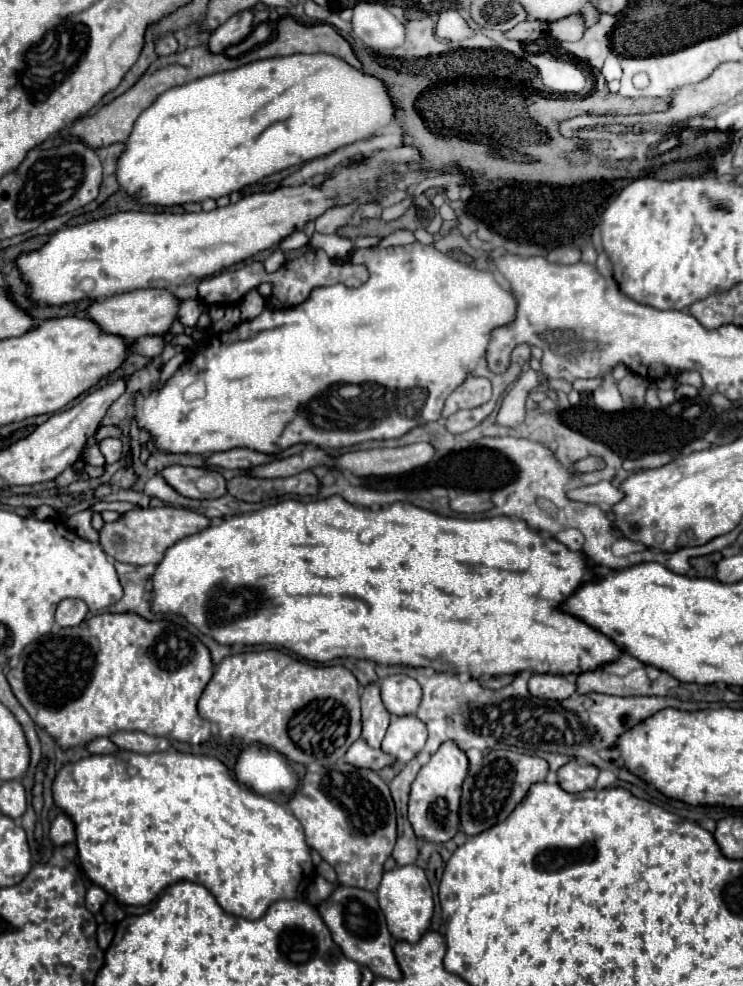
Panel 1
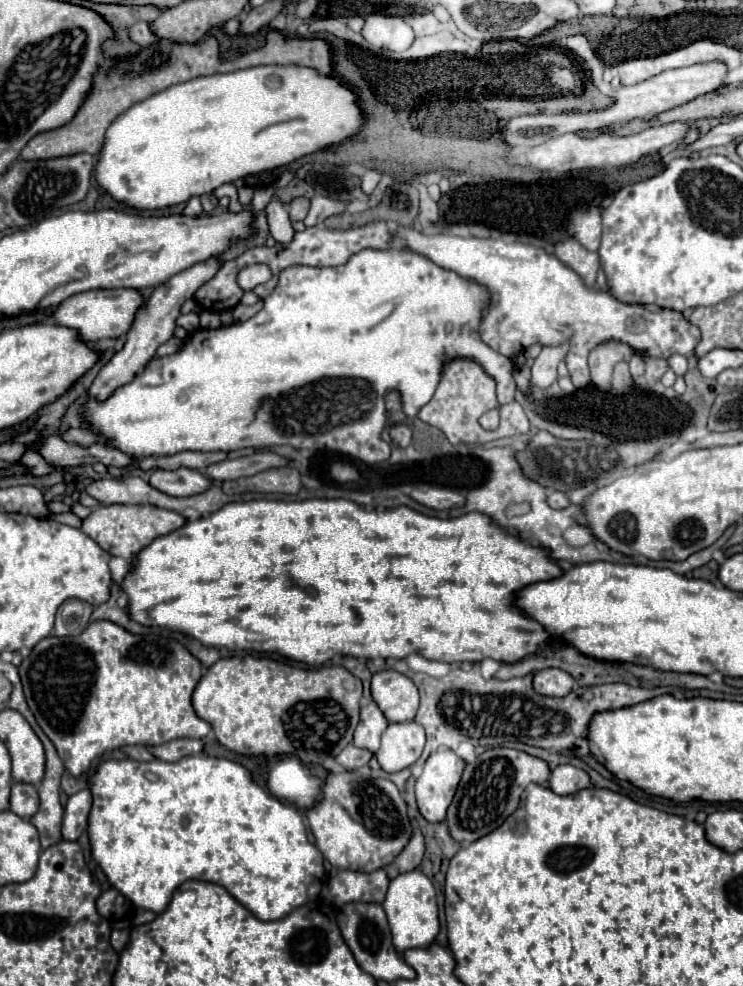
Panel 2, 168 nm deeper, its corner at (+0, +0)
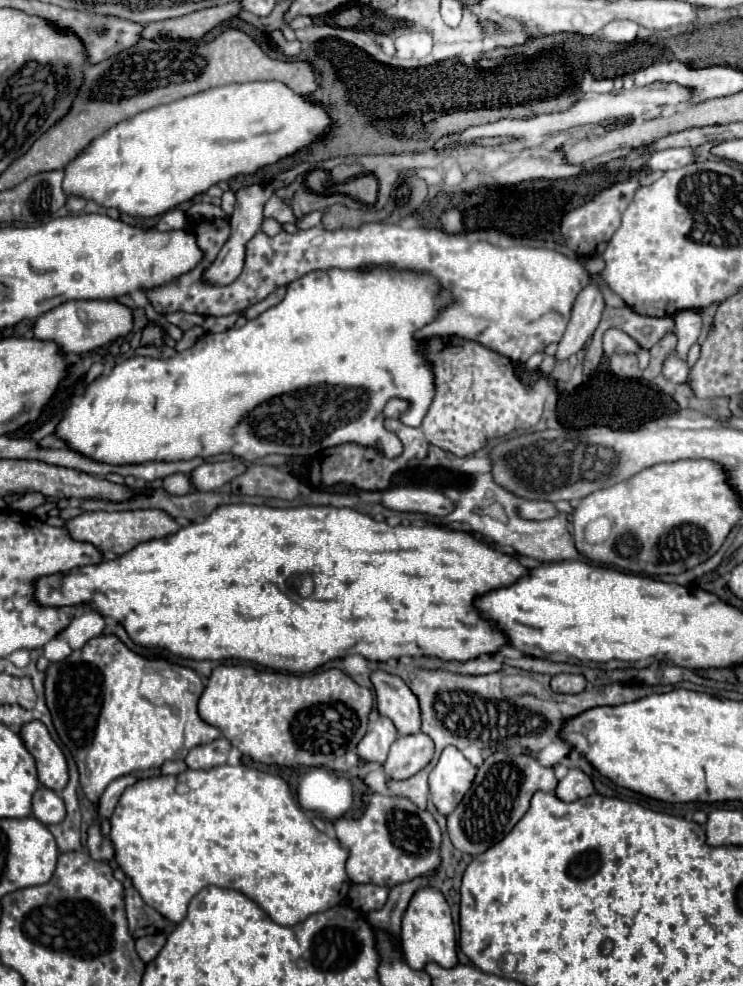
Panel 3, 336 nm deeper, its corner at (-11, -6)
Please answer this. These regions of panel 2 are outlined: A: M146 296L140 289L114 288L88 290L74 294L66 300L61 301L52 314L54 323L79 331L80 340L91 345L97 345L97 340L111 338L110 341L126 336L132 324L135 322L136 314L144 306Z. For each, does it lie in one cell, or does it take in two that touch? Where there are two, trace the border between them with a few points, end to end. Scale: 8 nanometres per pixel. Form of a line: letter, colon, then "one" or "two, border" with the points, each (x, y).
A: one

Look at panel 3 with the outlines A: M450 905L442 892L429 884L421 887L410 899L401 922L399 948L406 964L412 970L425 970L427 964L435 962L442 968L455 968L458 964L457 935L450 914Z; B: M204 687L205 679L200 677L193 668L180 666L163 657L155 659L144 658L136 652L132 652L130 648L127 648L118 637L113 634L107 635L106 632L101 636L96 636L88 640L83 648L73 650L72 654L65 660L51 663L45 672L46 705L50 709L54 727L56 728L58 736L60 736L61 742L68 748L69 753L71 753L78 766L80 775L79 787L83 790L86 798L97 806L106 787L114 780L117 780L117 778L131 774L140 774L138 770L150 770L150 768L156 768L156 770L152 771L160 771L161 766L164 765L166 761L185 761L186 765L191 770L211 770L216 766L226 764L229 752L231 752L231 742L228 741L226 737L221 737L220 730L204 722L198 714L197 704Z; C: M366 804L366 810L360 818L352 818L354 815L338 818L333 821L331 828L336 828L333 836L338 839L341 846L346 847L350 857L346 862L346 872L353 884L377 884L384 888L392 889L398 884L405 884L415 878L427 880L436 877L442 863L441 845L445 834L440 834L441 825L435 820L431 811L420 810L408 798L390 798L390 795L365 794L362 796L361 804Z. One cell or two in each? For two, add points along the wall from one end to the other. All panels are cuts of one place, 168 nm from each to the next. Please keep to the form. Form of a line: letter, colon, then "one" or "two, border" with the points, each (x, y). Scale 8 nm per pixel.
A: one
B: two, border (220, 737), (196, 745), (185, 756), (185, 760)
C: one

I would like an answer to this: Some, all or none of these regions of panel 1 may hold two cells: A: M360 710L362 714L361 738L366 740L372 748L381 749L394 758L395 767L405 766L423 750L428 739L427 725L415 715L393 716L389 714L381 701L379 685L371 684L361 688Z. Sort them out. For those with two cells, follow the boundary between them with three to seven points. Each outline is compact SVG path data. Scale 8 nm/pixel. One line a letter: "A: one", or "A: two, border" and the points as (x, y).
A: two, border (393, 716), (389, 720), (380, 743), (380, 748)

